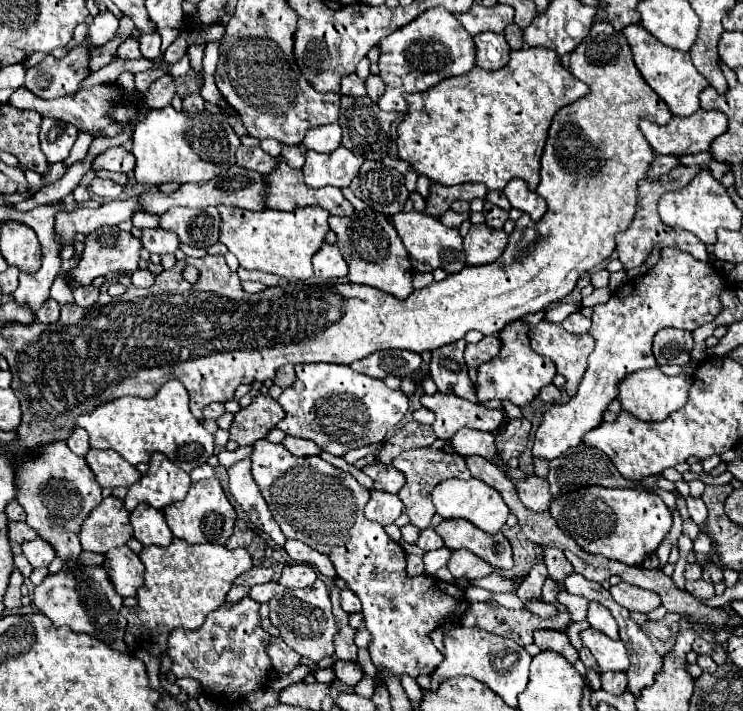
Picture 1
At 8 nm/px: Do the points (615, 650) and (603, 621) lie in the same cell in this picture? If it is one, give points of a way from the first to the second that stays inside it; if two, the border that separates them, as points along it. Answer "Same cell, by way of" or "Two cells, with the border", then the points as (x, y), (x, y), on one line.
Two cells, with the border (590, 627), (592, 627), (594, 630), (597, 630), (598, 632), (603, 632), (604, 634), (606, 634), (607, 637), (612, 638), (612, 640), (619, 639)

